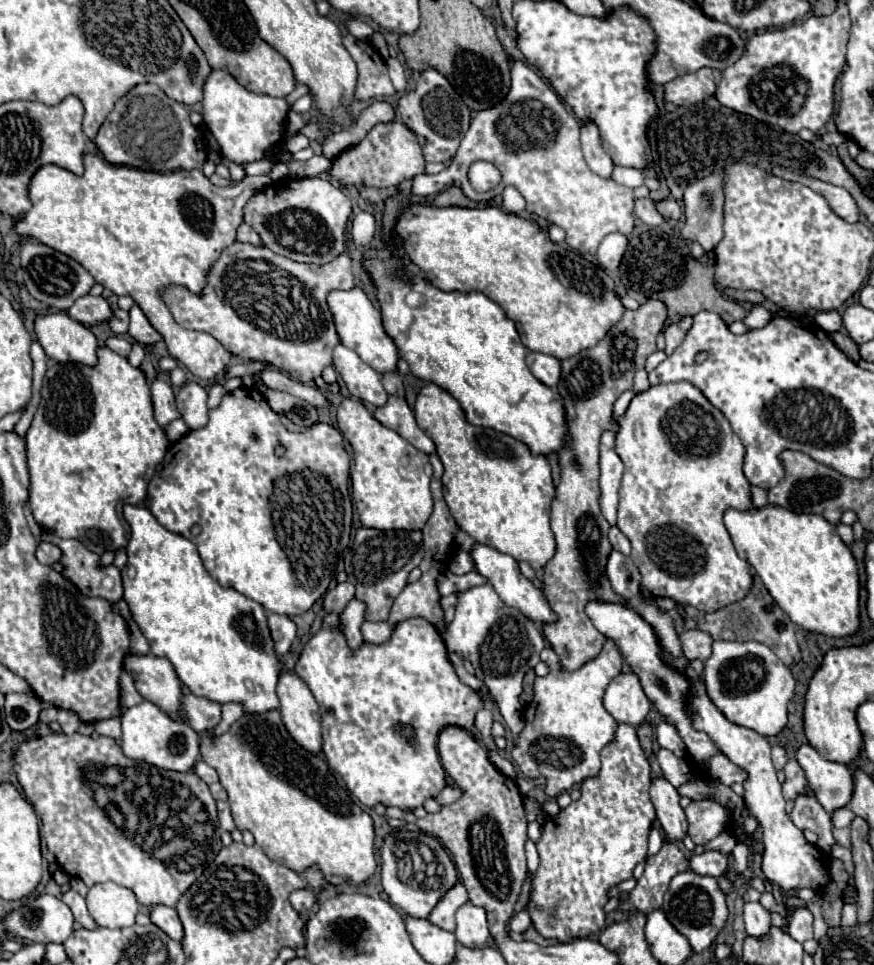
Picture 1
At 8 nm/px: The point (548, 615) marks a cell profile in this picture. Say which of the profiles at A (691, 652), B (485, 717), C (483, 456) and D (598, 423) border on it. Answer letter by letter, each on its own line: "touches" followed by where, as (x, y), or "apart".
A: apart
B: apart
C: touches (497, 550)
D: touches (550, 607)

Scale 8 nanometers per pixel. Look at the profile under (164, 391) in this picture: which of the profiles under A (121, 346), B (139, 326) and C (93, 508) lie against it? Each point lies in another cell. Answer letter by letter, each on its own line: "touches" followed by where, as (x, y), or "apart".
A: apart
B: apart
C: touches (153, 409)

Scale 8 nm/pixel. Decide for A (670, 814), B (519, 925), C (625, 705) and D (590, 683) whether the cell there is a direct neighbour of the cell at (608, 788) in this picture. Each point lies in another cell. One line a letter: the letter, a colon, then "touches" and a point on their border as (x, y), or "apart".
A: touches (652, 802)
B: touches (529, 916)
C: touches (627, 723)
D: touches (600, 757)

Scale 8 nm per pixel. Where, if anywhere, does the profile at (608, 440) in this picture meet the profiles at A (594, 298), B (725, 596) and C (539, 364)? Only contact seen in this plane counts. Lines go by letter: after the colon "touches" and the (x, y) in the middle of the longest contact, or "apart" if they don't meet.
A: apart
B: touches (621, 477)
C: apart

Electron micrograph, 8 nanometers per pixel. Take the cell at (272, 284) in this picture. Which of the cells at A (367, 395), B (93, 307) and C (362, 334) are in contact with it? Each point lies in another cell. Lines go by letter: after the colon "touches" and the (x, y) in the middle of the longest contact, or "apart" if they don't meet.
A: touches (332, 352)
B: apart
C: touches (331, 311)

